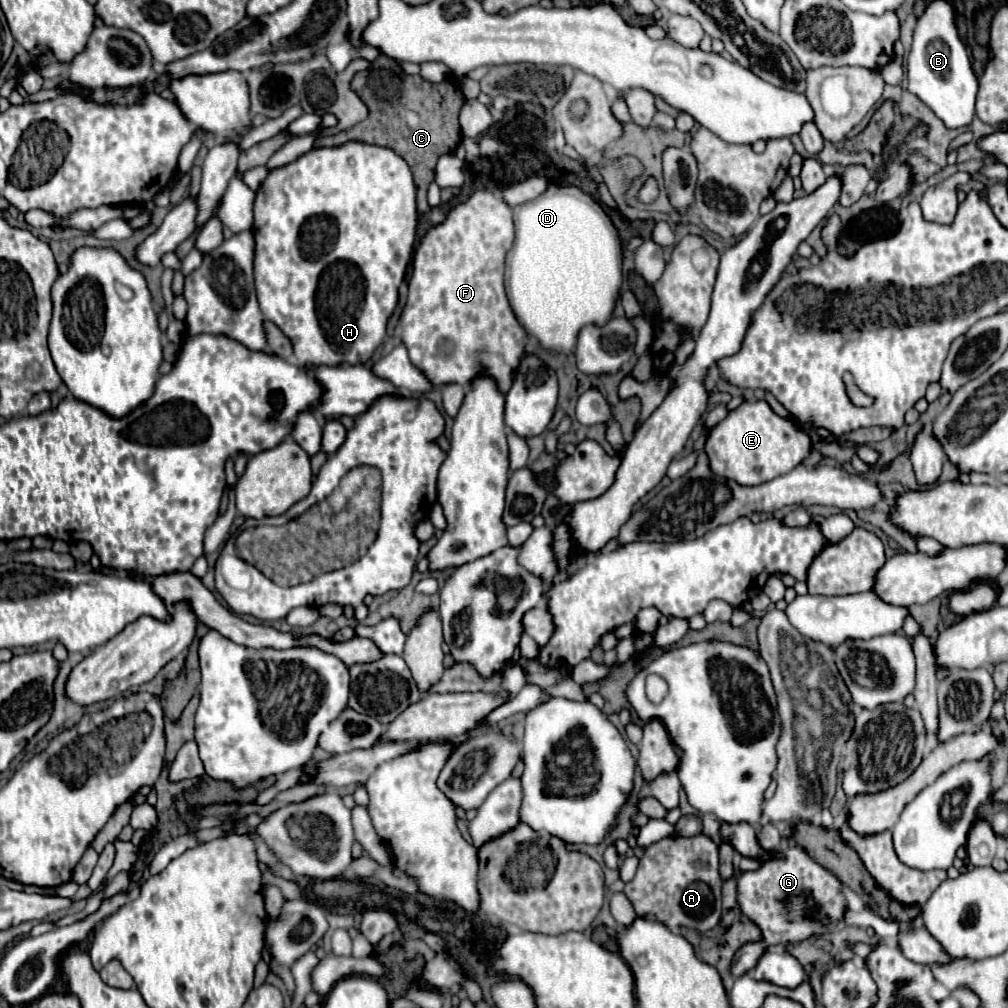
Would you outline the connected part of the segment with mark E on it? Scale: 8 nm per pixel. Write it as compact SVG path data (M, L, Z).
M745 401L735 411L729 411L729 415L719 425L713 427L711 435L705 441L703 451L709 459L709 467L711 467L711 471L715 471L715 475L735 479L739 485L759 485L759 483L771 481L771 479L795 469L809 455L811 439L809 439L807 431L803 431L801 427L795 425L795 421L775 415L771 411L771 407L767 405L767 401Z

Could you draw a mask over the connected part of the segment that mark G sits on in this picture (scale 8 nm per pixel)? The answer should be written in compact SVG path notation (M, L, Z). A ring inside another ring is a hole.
M797 843L773 851L771 859L763 861L759 869L743 871L737 883L737 903L741 913L761 929L761 939L745 943L735 953L731 965L735 977L753 969L759 955L763 955L771 945L789 945L809 937L821 937L831 929L831 925L839 925L845 915L841 883L829 879L829 871L813 861Z

